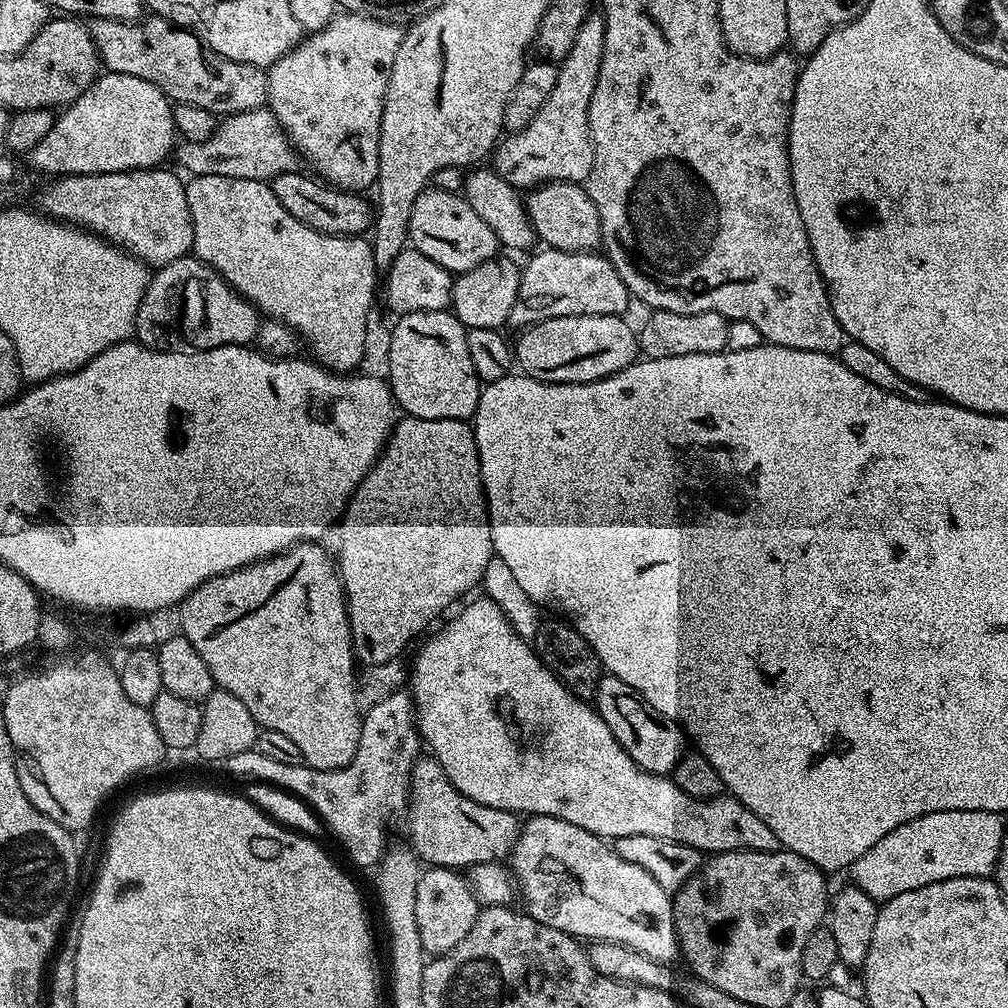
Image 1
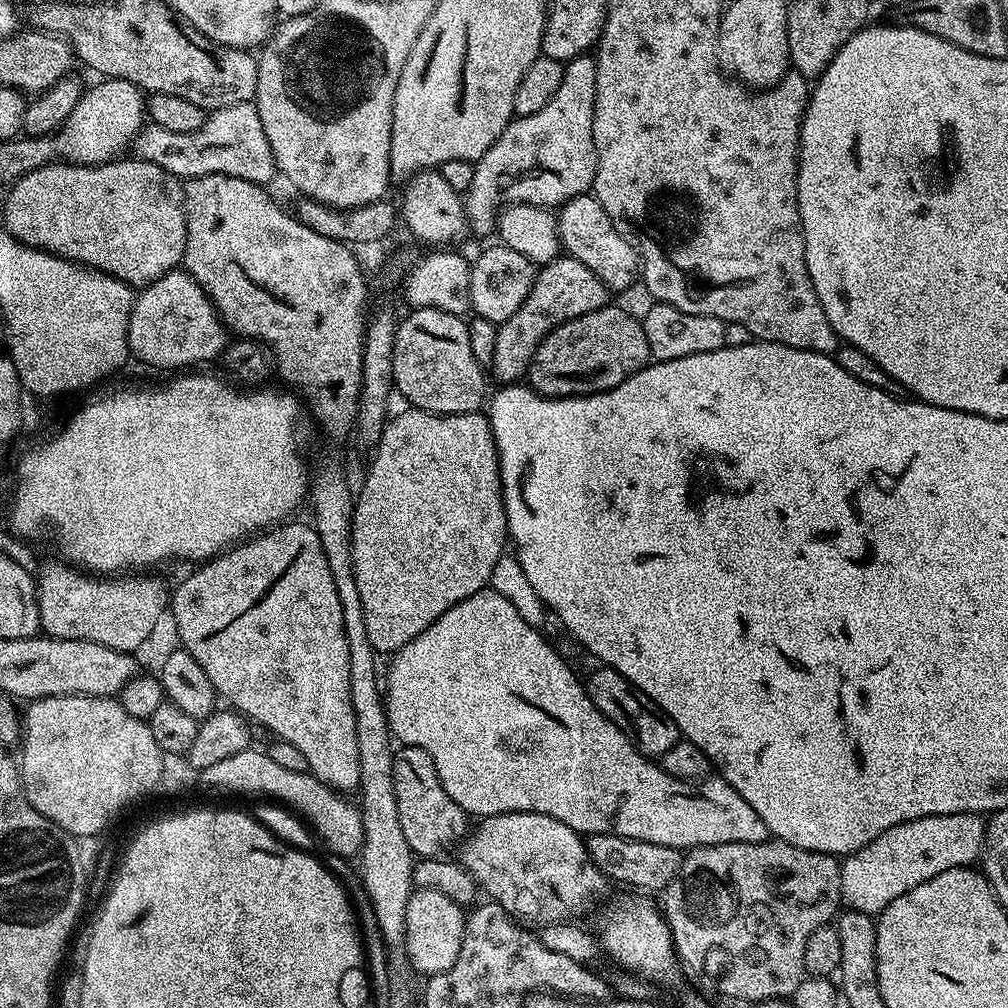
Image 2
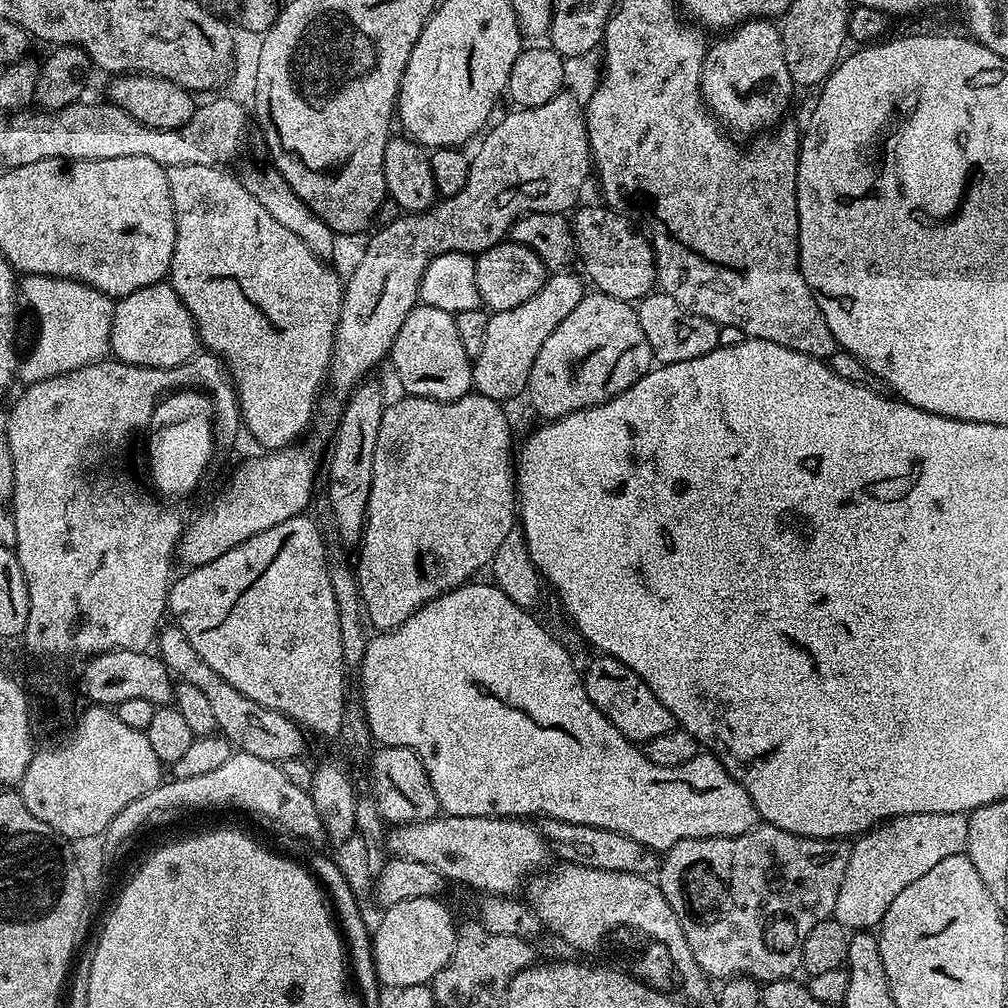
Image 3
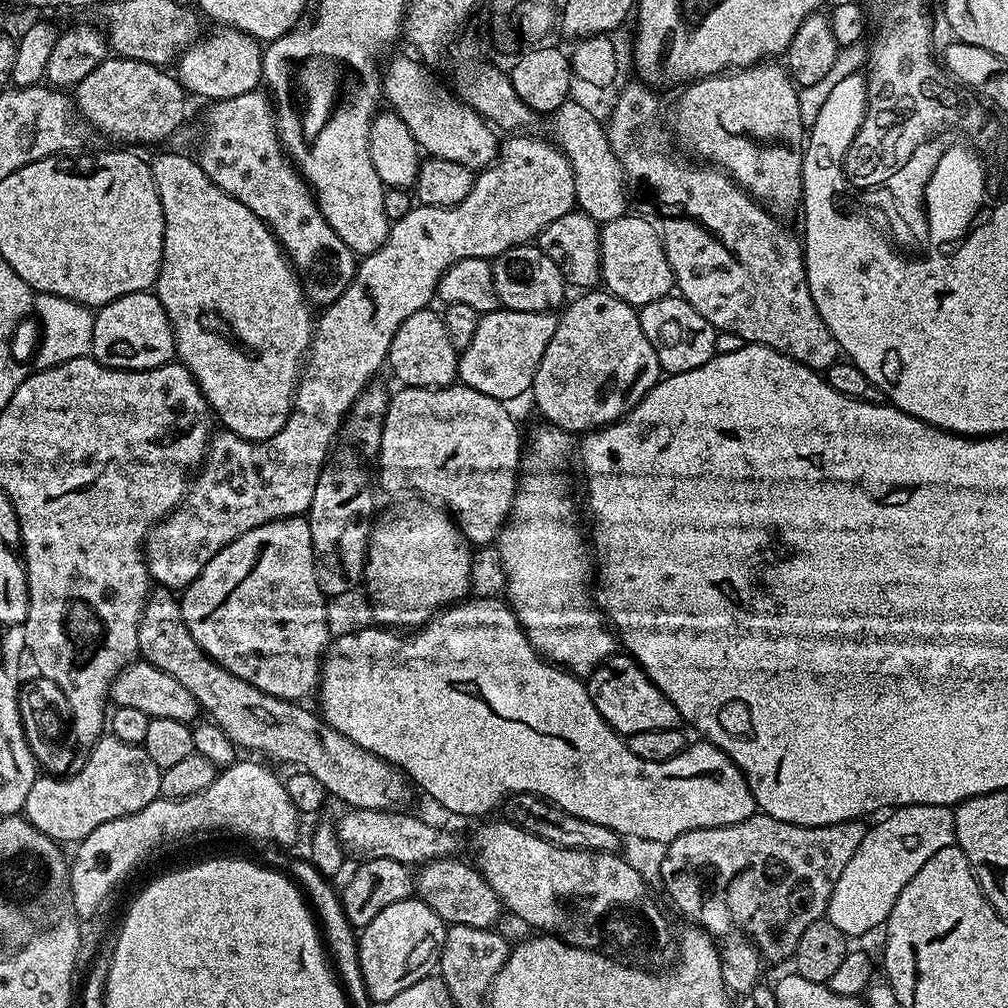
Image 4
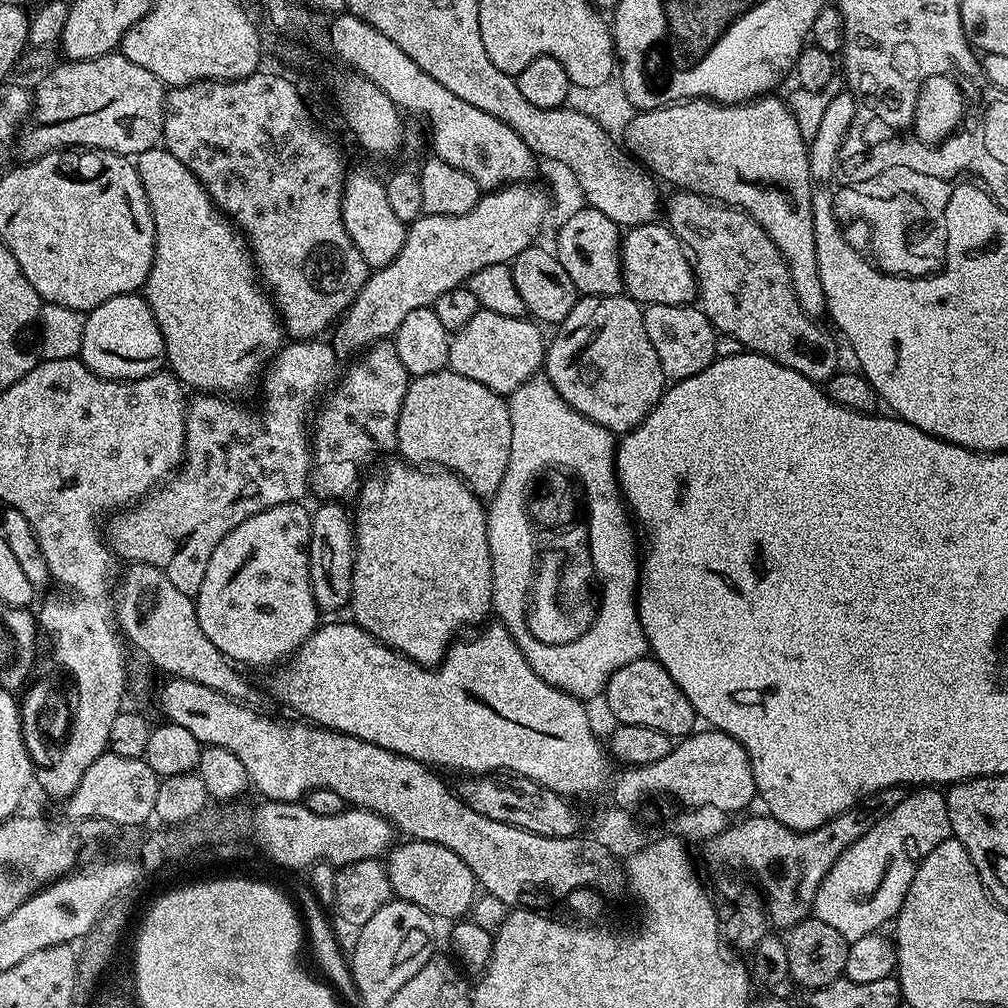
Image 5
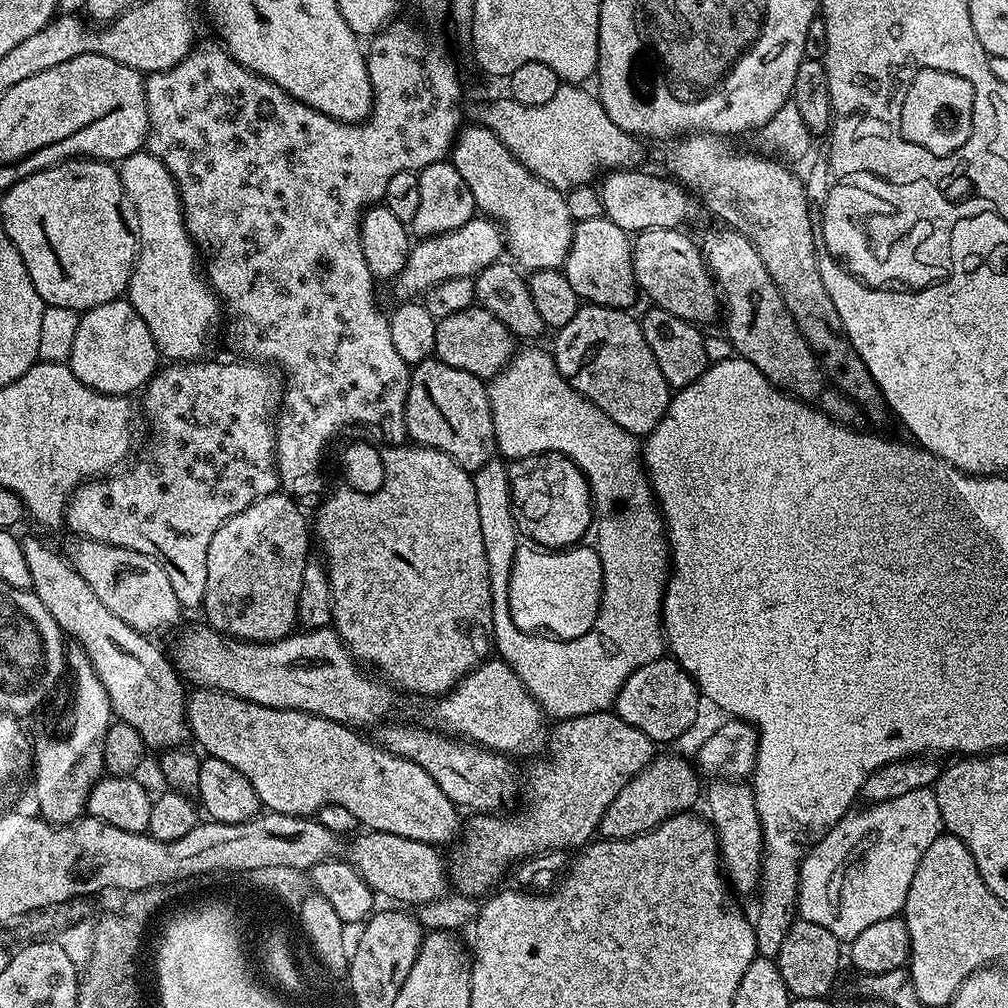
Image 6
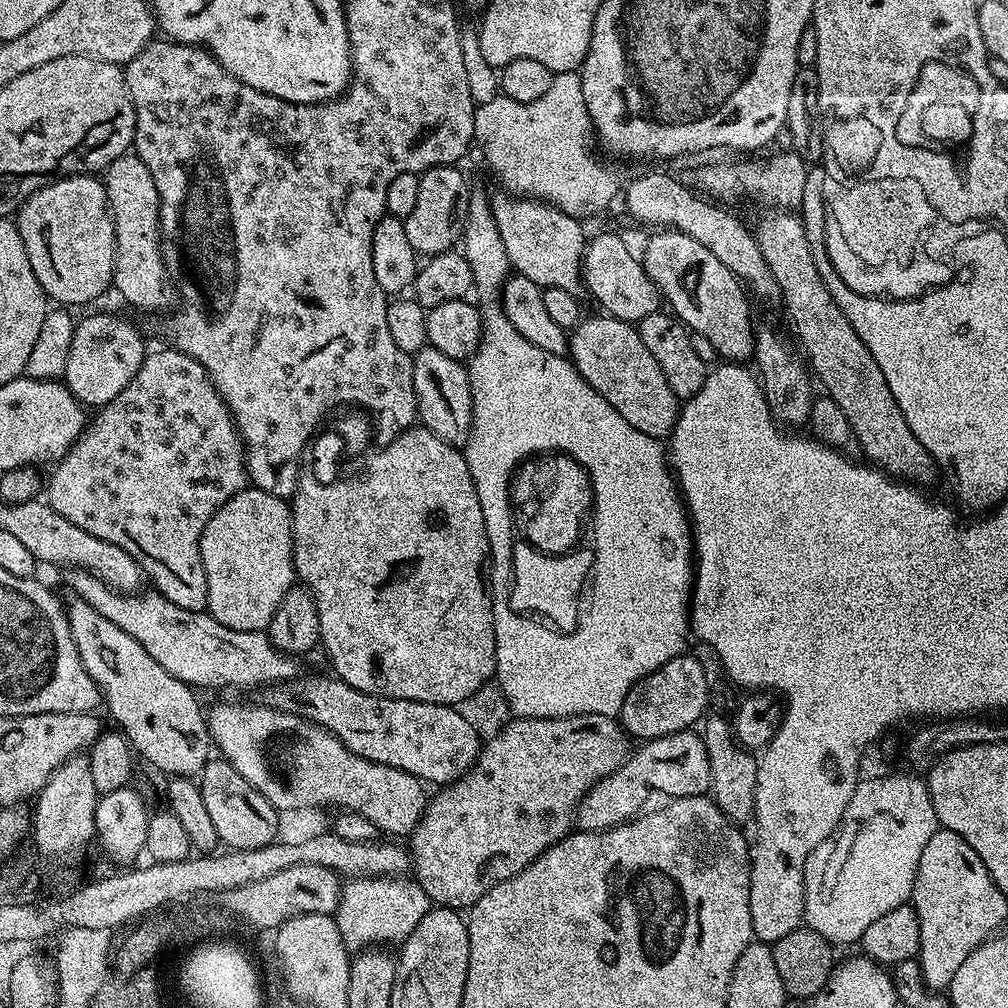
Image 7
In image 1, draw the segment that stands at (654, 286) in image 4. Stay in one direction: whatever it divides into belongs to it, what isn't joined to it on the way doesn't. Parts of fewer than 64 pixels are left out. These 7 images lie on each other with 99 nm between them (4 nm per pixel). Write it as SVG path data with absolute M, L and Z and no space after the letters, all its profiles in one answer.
M554 180L539 185L527 193L526 207L532 229L541 245L563 252L591 252L601 247L598 210L580 184Z

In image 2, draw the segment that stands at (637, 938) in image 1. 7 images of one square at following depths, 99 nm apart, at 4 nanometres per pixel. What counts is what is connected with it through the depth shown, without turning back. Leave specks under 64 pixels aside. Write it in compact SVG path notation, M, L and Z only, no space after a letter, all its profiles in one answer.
M507 812L501 816L485 816L477 824L480 825L478 825L477 828L475 825L474 831L465 836L459 845L458 853L460 852L460 856L458 855L458 862L474 878L477 889L479 889L483 895L484 892L488 895L485 897L487 897L491 903L502 906L508 912L509 916L515 918L517 921L523 922L525 925L543 926L546 924L563 924L571 921L573 917L580 918L580 915L610 887L608 877L602 875L598 870L598 866L594 866L594 862L588 853L585 837L581 835L581 833L575 832L570 826L566 826L566 822L558 822L558 818L550 818L546 814L538 814L537 812Z

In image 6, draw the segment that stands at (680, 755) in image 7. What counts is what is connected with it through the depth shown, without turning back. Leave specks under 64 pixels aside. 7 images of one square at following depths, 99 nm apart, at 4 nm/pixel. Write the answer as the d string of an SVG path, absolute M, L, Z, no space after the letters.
M663 754L657 755L652 759L652 761L620 791L618 798L614 798L614 802L610 802L610 806L606 812L602 814L602 820L598 829L599 835L605 840L629 840L632 836L641 836L642 833L656 828L663 820L669 820L671 816L679 816L687 813L689 810L695 809L692 807L695 806L696 799L698 799L699 796L701 799L702 784L700 788L701 777L698 775L693 761L691 759L688 760L683 760L680 756L663 756Z

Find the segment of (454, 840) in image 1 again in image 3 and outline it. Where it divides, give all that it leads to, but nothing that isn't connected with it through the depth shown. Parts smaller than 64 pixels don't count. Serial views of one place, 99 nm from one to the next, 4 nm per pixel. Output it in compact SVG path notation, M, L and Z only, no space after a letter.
M405 748L375 749L372 756L372 801L378 806L380 817L389 825L413 824L423 820L433 820L440 812L440 803L430 786L430 778L414 750Z

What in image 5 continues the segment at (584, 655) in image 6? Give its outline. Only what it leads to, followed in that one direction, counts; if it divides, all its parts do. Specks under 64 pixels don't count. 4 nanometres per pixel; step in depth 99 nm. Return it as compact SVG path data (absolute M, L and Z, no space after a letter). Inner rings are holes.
M547 375L531 376L507 397L507 402L512 431L510 458L502 482L486 508L492 563L492 606L499 623L514 638L518 650L522 650L530 670L550 686L588 702L591 696L599 697L603 693L614 670L622 670L622 666L641 659L649 651L648 639L644 637L640 616L636 613L641 561L638 559L638 536L616 480L617 443L608 429L575 412L560 397L558 390L554 390ZM550 464L592 464L592 480L586 480L592 502L592 558L612 582L612 598L606 598L604 602L596 634L588 634L580 644L568 648L544 648L524 634L522 622L506 622L516 618L522 608L532 564L530 532L526 520L518 514L518 508L524 508L524 492L532 474L538 474Z

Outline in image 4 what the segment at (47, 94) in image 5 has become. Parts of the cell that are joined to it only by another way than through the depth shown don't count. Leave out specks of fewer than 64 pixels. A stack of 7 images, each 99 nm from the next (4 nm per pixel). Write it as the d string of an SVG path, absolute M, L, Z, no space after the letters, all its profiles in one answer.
M123 58L104 59L74 89L75 107L89 125L132 144L160 144L170 139L184 120L184 99L185 90L171 71Z

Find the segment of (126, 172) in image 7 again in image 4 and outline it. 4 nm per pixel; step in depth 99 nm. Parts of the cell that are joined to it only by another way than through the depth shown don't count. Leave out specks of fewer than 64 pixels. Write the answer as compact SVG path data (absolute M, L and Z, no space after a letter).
M164 152L157 160L151 161L152 177L158 190L158 198L162 202L162 214L164 215L164 253L160 263L160 273L154 285L156 297L162 302L166 310L168 320L172 323L172 330L176 333L175 359L190 370L190 374L198 382L206 402L212 408L215 419L220 420L227 431L238 434L247 440L266 440L268 437L278 434L282 426L286 426L288 416L292 412L292 399L296 397L296 385L300 379L302 365L308 355L308 347L312 344L314 331L314 311L310 303L304 285L288 259L287 252L283 251L276 236L254 210L242 206L238 198L226 194L214 182L210 182L208 175L202 170L202 166L195 159L183 156L180 152Z

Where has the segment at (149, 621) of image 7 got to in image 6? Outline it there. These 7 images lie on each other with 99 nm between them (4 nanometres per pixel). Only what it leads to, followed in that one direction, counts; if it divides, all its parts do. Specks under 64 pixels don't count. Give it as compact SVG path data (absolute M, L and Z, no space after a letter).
M207 626L188 628L177 638L176 649L170 652L170 659L177 673L189 685L192 683L192 686L201 688L216 688L219 692L249 700L258 706L309 712L357 730L365 730L364 728L368 727L371 729L391 717L388 715L392 712L393 689L379 679L371 680L364 673L367 671L361 667L356 657L342 642L336 629L331 626L296 630L291 636L272 640L269 644L259 644L253 640L236 640L233 636L225 636L224 633Z

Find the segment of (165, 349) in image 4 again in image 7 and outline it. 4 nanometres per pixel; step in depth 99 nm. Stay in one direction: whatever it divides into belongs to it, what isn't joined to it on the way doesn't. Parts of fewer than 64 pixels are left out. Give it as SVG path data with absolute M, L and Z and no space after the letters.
M96 312L93 316L86 317L85 320L77 319L76 329L68 345L70 346L70 358L66 358L66 370L62 380L68 385L74 398L85 406L91 406L91 404L103 406L114 398L118 398L118 394L126 390L130 378L138 374L146 355L146 347L144 348L144 340L140 337L139 330L130 321L123 320L120 316L111 316L108 312Z

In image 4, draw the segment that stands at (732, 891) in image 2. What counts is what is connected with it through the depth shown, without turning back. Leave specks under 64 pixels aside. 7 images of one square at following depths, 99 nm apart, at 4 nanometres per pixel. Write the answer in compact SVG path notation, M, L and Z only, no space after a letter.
M763 814L730 826L690 830L678 834L678 838L671 840L663 849L660 880L673 906L709 936L728 938L733 933L743 934L756 945L765 961L788 962L793 959L806 928L827 913L830 894L838 878L842 878L842 870L846 870L846 862L850 862L850 858L854 858L854 850L862 846L865 831L863 819L806 826Z

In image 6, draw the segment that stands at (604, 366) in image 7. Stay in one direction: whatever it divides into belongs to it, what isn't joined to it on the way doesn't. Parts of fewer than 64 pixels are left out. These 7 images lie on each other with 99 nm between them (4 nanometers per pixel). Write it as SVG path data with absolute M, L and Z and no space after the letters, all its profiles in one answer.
M585 303L555 333L556 345L551 345L550 351L556 357L562 378L578 394L592 400L622 430L644 438L666 414L670 389L666 378L662 378L662 370L658 370L658 362L654 362L654 353L646 346L639 319L632 314L623 308Z

